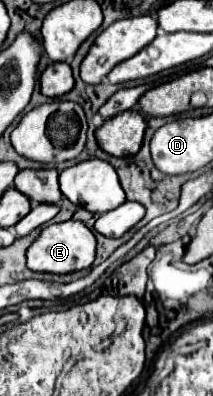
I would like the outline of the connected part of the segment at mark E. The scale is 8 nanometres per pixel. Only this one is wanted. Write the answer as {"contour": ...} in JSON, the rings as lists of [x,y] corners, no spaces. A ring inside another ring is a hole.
{"contour":[[[63,221],[49,225],[41,231],[41,235],[27,249],[27,267],[35,273],[71,273],[79,269],[91,267],[95,261],[95,235],[81,221]]]}

